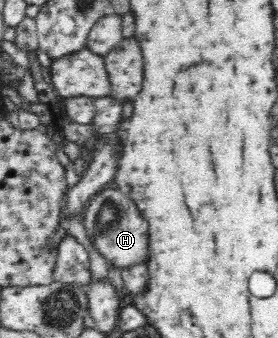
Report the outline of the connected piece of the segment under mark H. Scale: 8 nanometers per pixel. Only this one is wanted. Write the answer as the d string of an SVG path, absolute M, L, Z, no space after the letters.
M110 185L92 196L84 208L83 219L80 221L85 234L91 237L93 248L97 254L105 258L106 263L115 270L127 270L133 266L149 264L149 221L121 189Z

